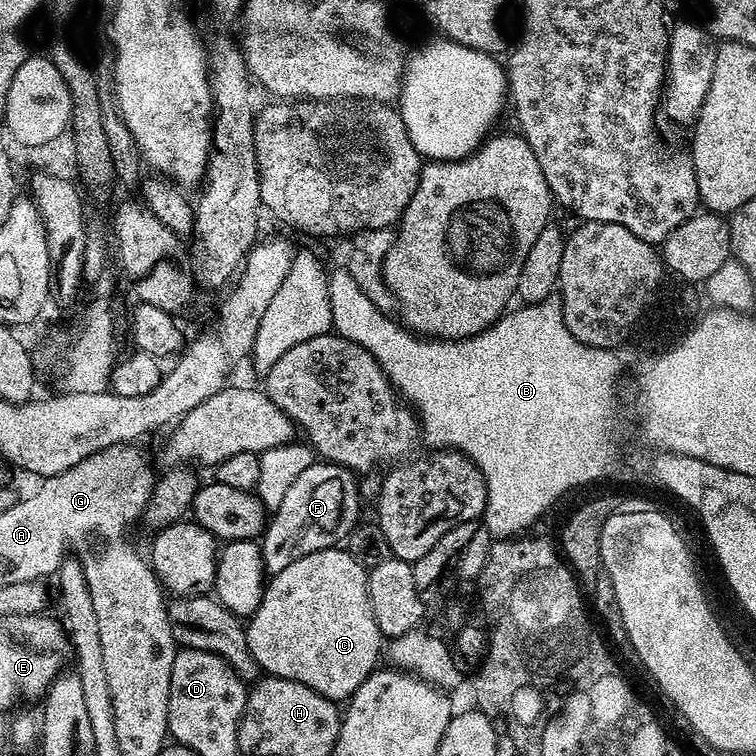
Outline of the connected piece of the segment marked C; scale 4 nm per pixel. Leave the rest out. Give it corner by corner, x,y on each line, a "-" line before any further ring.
340,546
306,554
275,573
267,581
262,602
247,621
246,631
250,654
265,673
302,682
327,700
347,701
382,660
382,637
368,597
368,573

